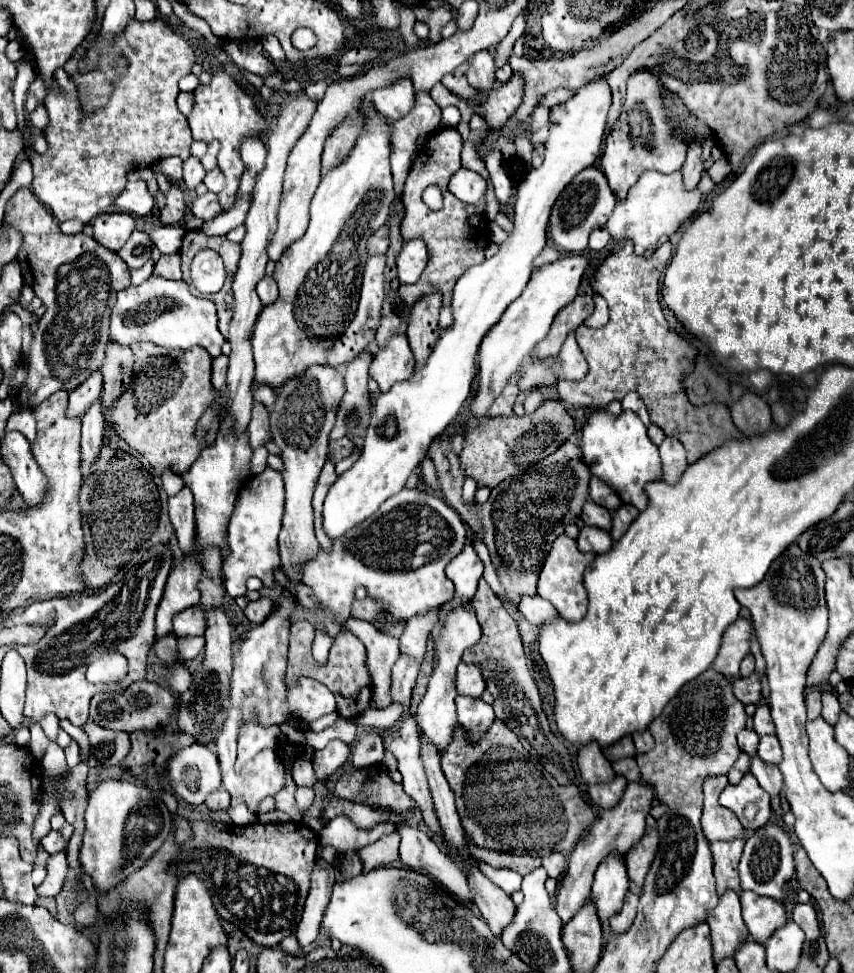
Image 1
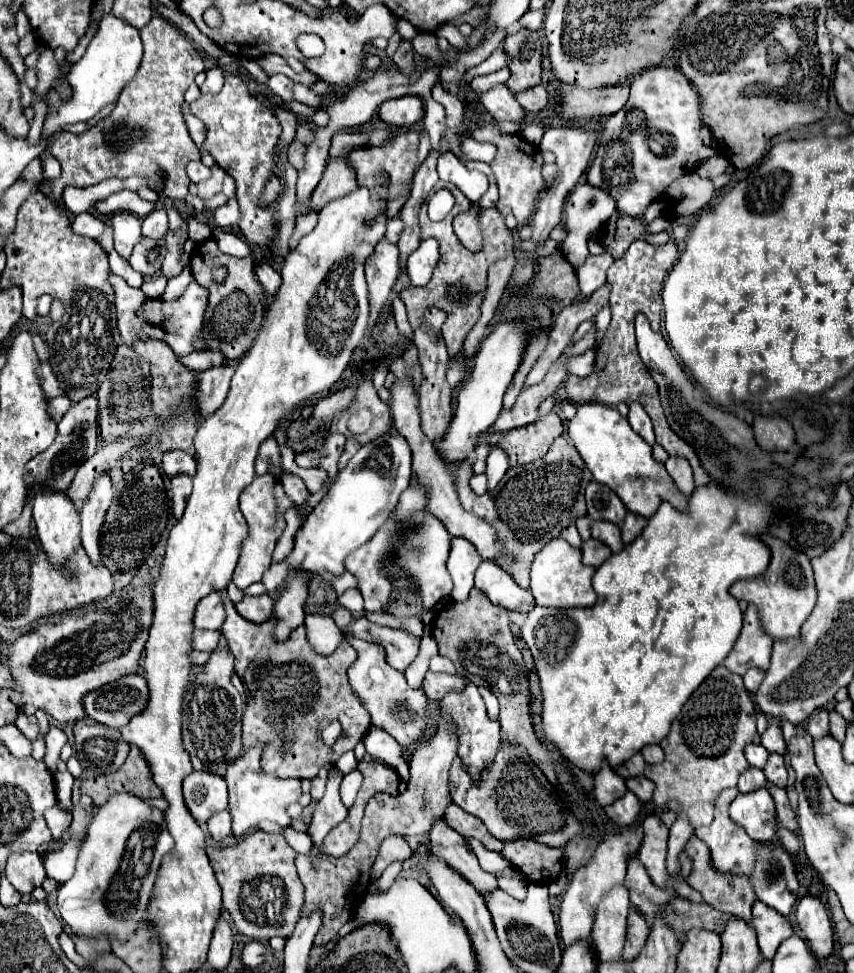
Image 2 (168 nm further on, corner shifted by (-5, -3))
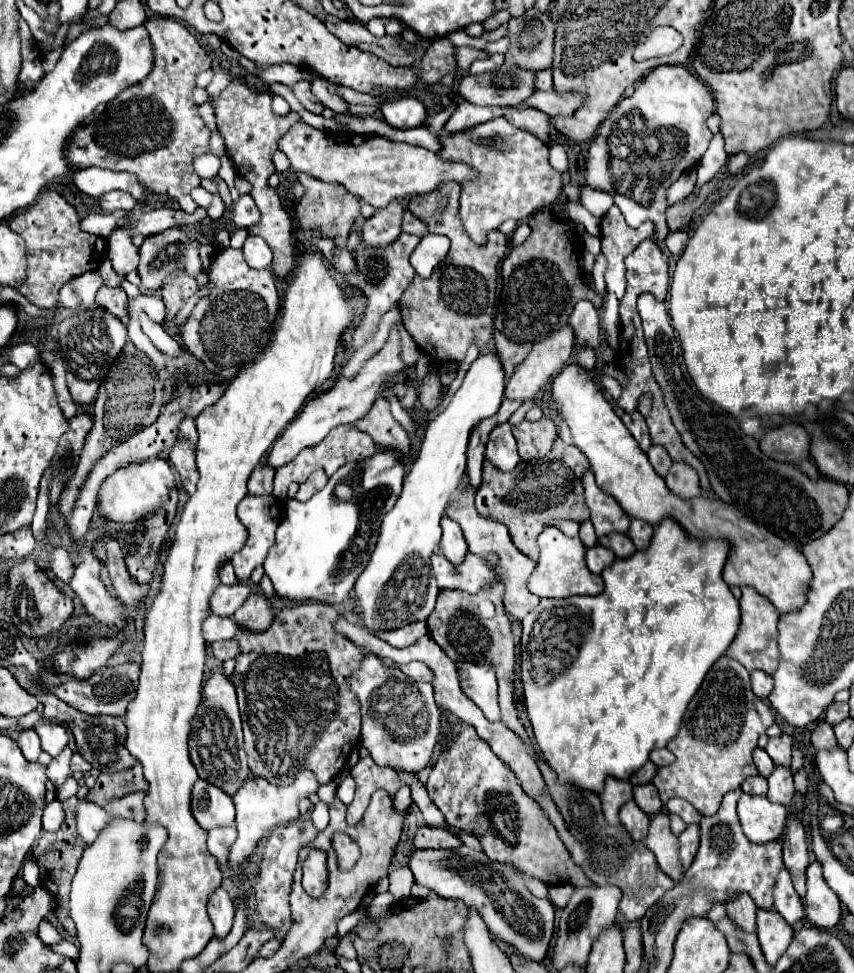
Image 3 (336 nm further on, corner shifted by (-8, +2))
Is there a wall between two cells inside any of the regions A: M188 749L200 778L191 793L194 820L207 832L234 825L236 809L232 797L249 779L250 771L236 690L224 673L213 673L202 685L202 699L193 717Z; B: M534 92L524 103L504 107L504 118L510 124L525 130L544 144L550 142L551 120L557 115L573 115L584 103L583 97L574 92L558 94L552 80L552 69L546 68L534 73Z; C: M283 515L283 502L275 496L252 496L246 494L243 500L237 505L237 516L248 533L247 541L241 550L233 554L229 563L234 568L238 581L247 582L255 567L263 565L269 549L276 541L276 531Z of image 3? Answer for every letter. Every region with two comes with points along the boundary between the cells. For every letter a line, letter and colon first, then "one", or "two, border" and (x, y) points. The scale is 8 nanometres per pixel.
A: two, border (200, 780), (212, 783), (231, 797)
B: two, border (513, 107), (532, 107), (542, 111), (551, 119)
C: one

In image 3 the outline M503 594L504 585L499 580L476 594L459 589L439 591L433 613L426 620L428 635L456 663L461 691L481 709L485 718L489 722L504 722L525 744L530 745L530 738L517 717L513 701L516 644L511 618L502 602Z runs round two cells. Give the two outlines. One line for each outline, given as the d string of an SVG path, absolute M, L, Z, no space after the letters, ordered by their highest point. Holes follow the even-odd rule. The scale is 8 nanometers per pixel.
M499 580L491 584L490 587L483 587L476 594L470 594L459 589L439 591L433 613L429 614L426 620L428 635L439 644L448 658L453 660L453 663L489 663L491 665L498 680L500 721L504 722L515 734L518 734L519 738L525 741L525 744L530 745L530 738L517 717L518 714L513 701L516 644L513 641L511 618L505 611L502 602L503 594L504 585Z
M457 662L456 670L461 691L465 696L481 709L489 722L500 721L498 680L491 665Z

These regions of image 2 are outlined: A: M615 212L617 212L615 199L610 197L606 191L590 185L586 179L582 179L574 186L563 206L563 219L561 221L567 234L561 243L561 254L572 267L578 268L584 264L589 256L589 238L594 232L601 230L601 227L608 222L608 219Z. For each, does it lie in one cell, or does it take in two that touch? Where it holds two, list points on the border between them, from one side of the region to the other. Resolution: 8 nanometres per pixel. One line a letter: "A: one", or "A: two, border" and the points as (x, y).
A: one

